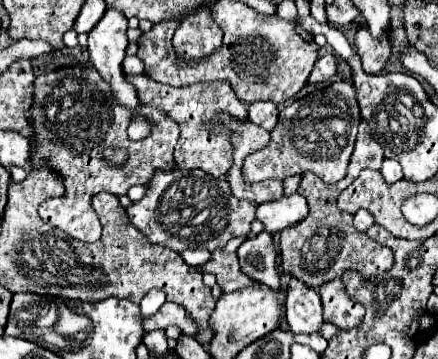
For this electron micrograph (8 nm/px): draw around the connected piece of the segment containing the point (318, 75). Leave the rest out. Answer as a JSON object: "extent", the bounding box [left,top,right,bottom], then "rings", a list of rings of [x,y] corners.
{"extent":[309,54,337,82],"rings":[[[325,54],[321,56],[315,66],[313,66],[313,72],[309,76],[309,82],[325,82],[329,78],[333,78],[337,72],[337,58],[333,54]]]}

